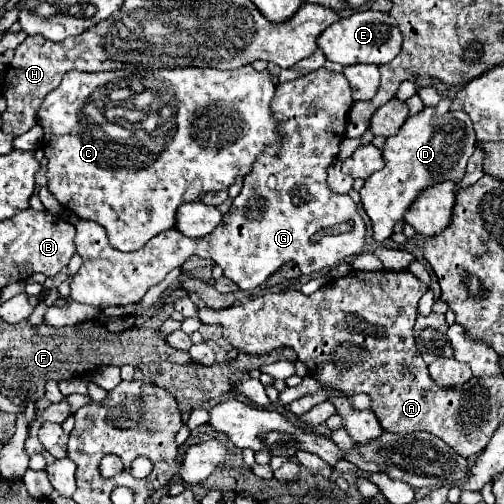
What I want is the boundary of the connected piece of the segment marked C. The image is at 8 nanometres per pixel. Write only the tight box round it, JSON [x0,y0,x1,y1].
[36,65,278,251]

